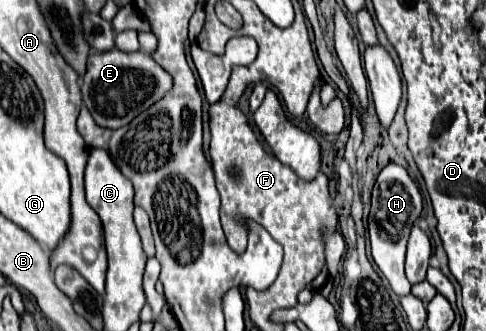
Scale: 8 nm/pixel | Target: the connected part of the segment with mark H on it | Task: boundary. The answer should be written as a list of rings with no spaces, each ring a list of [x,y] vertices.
[[[388,164],[380,172],[374,184],[374,190],[372,190],[372,208],[368,216],[368,238],[370,238],[370,248],[372,248],[370,252],[372,252],[376,266],[386,276],[386,280],[390,282],[390,288],[398,296],[410,294],[410,282],[404,276],[404,254],[406,254],[406,242],[408,242],[410,228],[420,216],[420,212],[422,212],[422,196],[420,196],[418,186],[412,182],[412,178],[402,166]]]

